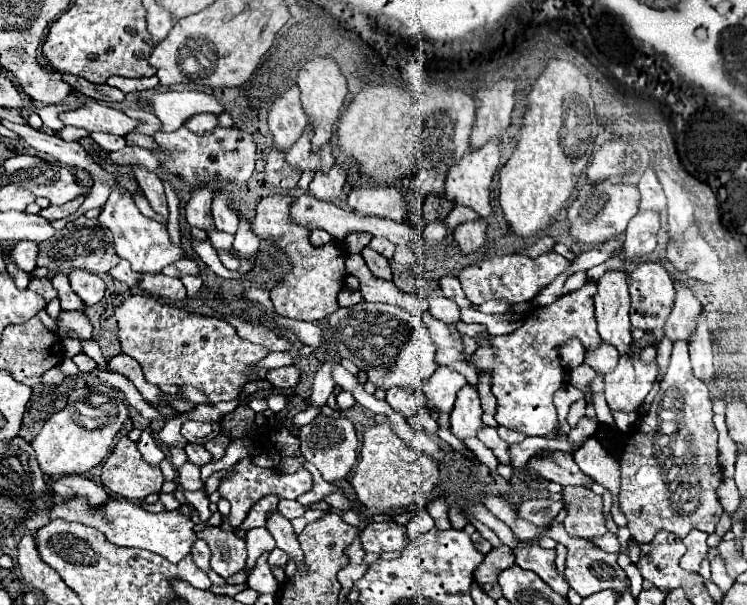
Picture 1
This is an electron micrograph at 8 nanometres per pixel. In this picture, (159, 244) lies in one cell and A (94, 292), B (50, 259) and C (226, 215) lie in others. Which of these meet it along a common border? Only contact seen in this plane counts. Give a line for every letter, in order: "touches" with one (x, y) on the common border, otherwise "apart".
A: apart
B: touches (111, 236)
C: apart

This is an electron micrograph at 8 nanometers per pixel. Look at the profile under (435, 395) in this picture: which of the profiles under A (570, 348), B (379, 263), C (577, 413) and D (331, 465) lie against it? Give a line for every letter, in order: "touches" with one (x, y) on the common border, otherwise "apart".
A: apart
B: apart
C: apart
D: apart

